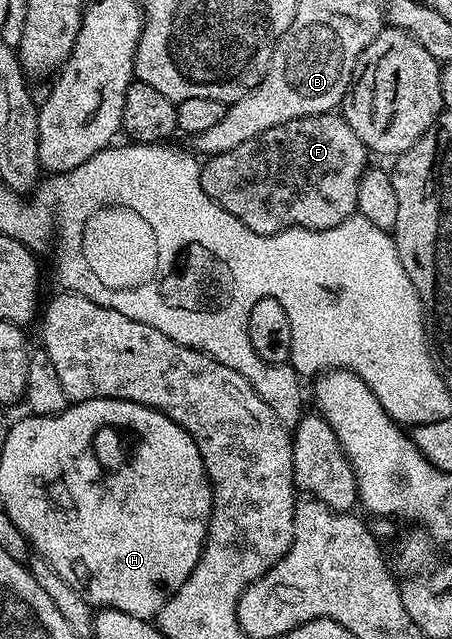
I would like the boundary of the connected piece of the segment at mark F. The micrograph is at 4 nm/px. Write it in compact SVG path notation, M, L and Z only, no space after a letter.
M337 112L316 114L279 124L260 137L239 144L239 148L231 148L231 152L206 157L201 167L201 183L203 192L207 192L215 204L247 224L251 232L278 234L292 226L302 226L304 230L326 230L357 214L359 184L370 165L369 158L370 151L365 149L363 140L355 136L344 116Z

